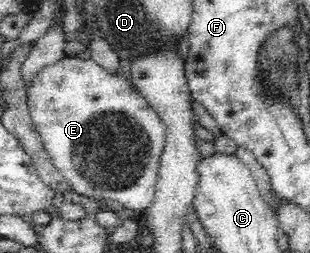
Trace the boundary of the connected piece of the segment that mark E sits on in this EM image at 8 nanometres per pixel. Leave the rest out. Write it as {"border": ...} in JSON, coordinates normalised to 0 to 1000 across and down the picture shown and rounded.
{"border":[[[210,221],[168,257],[145,257],[132,277],[119,277],[119,292],[103,308],[90,348],[84,415],[97,443],[103,486],[116,498],[119,522],[129,530],[129,557],[142,569],[148,597],[158,605],[161,632],[174,648],[174,664],[206,700],[206,711],[232,735],[232,751],[265,767],[268,775],[329,794],[358,783],[384,806],[397,806],[410,846],[442,846],[494,798],[503,763],[503,719],[510,672],[516,660],[516,625],[529,589],[532,498],[510,466],[500,431],[474,403],[474,391],[435,352],[426,328],[416,328],[390,289],[387,273],[345,277],[339,261],[319,257],[300,229],[261,233],[258,225]]]}

